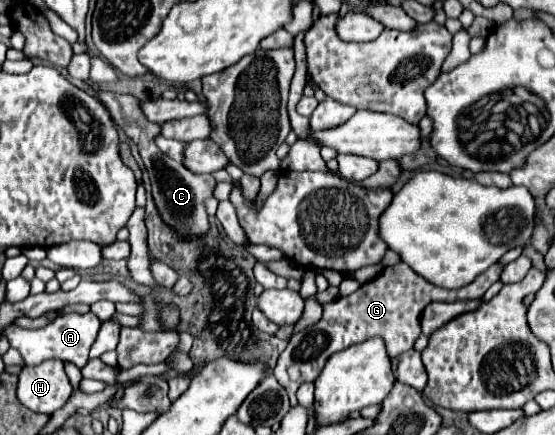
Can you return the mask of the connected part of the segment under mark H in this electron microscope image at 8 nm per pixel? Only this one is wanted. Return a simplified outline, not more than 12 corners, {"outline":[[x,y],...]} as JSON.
{"outline":[[63,361],[23,367],[21,405],[53,415],[71,397]]}

